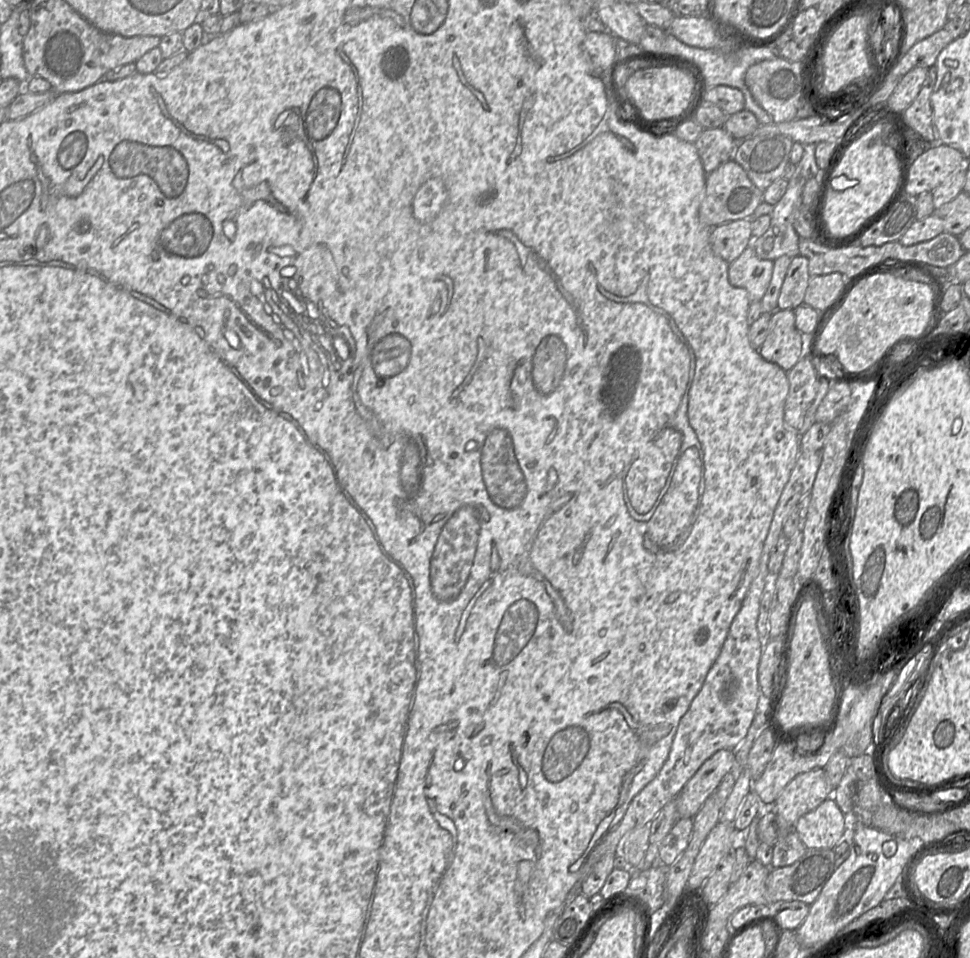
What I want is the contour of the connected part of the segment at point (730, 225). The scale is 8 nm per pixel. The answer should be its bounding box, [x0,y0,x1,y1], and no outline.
[709,219,751,263]

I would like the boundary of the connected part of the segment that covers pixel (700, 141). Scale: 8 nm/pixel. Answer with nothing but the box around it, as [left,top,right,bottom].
[694,127,738,174]

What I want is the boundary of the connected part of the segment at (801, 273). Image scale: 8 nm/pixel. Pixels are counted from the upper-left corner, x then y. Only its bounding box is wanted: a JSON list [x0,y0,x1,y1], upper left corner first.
[778,257,809,310]

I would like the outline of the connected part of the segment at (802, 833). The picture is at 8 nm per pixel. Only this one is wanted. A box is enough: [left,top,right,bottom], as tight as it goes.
[793,794,845,849]

